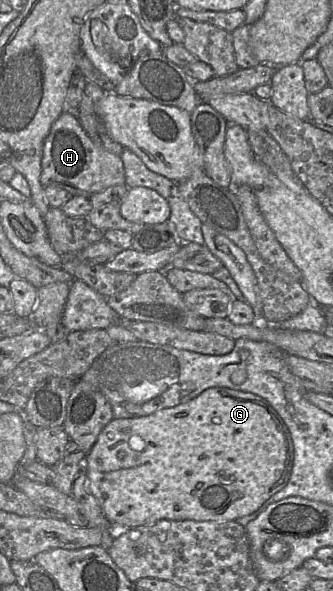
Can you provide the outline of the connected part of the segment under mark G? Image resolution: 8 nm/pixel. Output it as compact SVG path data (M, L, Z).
M210 387L184 403L147 416L113 418L86 453L84 470L105 517L117 528L130 529L162 519L232 521L247 516L285 487L293 458L290 433L263 397Z

